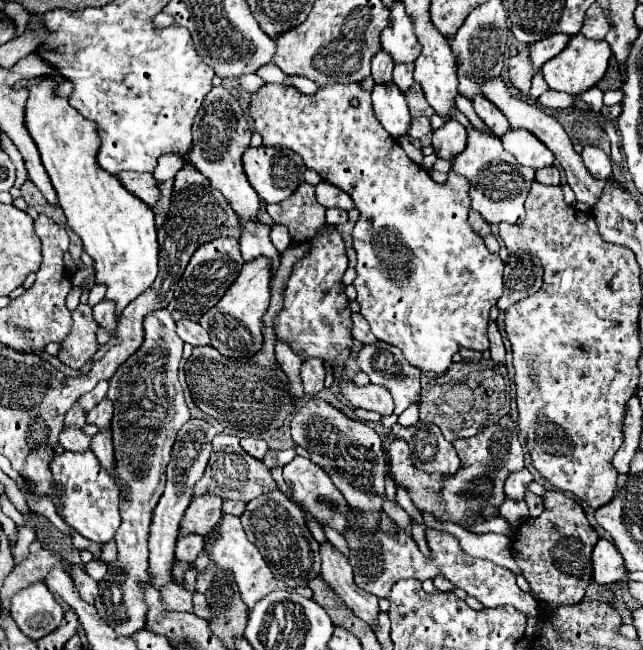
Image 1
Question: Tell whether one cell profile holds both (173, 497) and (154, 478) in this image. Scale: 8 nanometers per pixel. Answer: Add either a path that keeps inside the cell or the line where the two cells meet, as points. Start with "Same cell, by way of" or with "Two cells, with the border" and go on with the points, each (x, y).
Two cells, with the border (150, 573), (148, 540), (152, 516), (165, 490), (166, 470), (171, 460), (171, 451), (175, 444), (177, 433), (190, 418)

